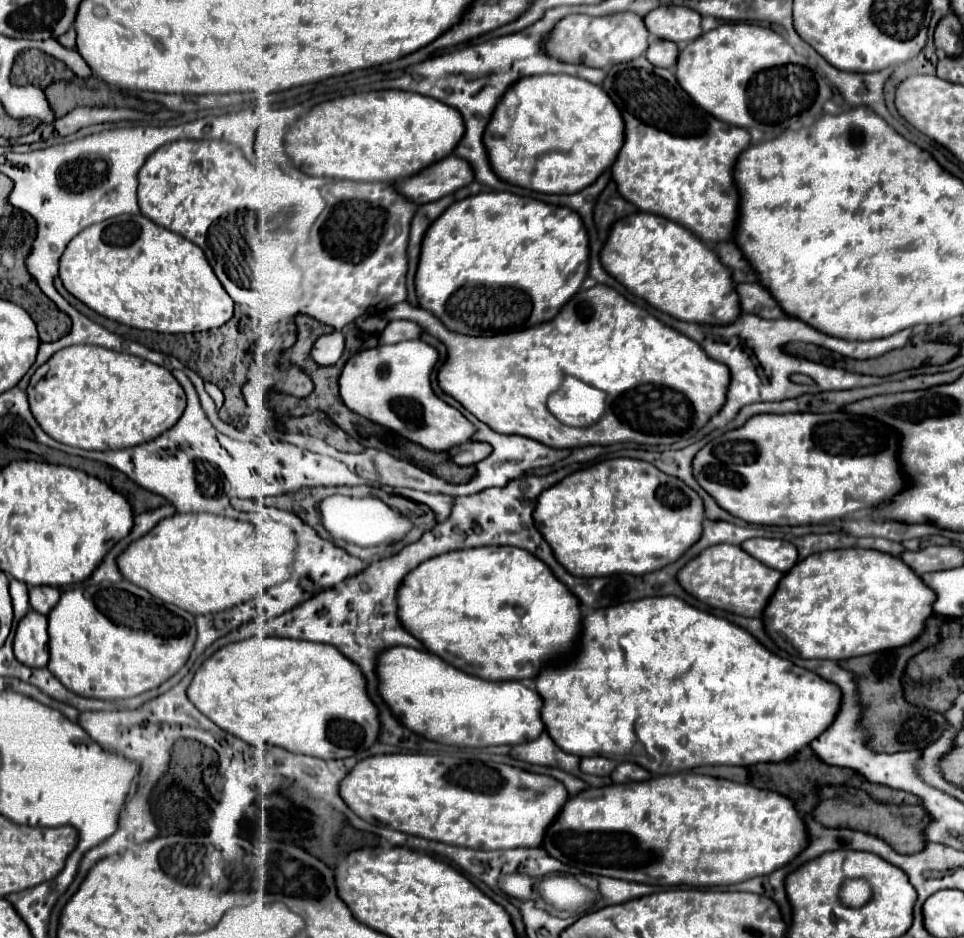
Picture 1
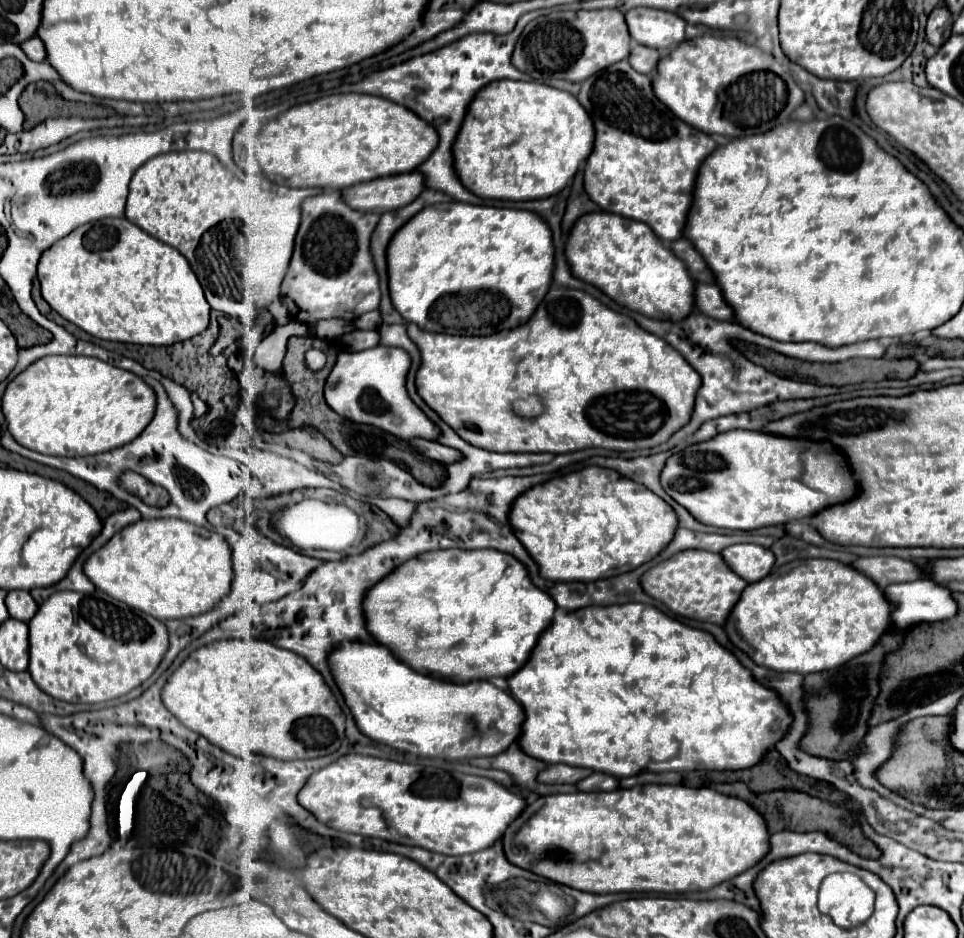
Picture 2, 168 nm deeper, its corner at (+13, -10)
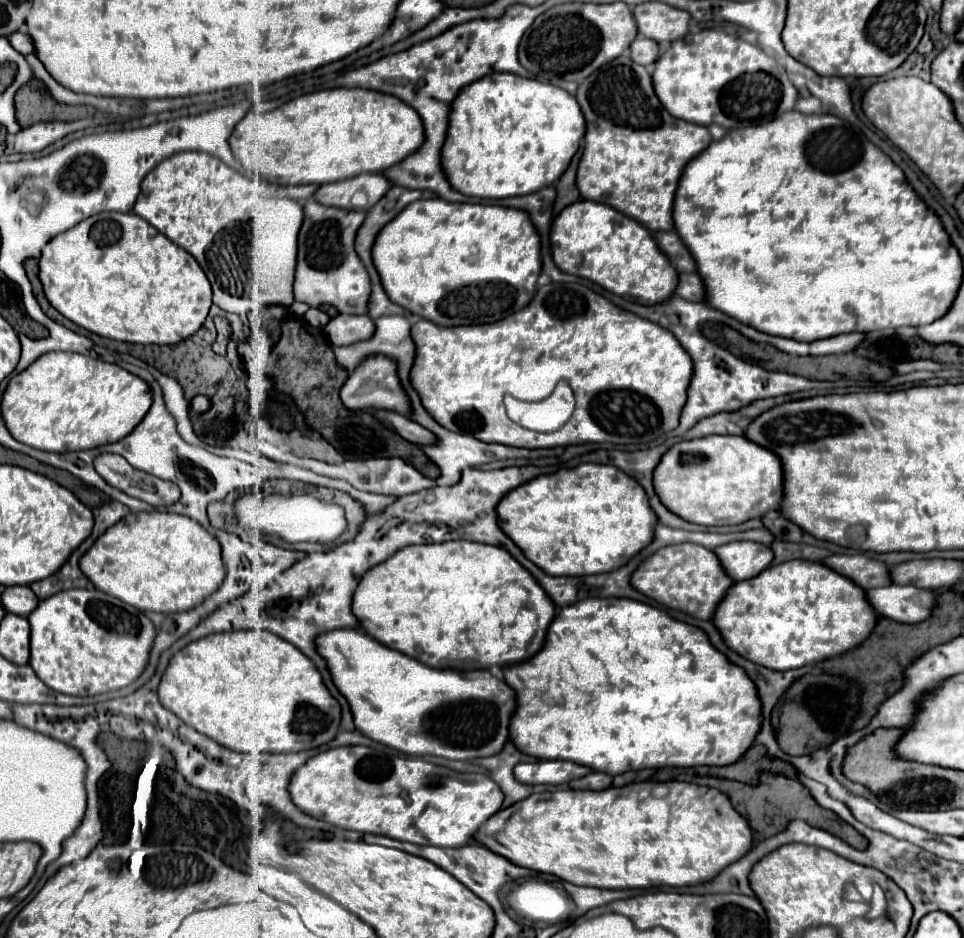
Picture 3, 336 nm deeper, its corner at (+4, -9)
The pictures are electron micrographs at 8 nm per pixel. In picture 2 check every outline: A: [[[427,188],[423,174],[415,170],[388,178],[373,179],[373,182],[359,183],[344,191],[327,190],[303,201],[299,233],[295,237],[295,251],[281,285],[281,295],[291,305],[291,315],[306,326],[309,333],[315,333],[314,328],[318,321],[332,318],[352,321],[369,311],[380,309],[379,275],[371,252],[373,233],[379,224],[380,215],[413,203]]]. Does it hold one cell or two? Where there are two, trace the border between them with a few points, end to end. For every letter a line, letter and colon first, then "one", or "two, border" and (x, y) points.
A: two, border (343, 191), (345, 200), (351, 206), (359, 210), (375, 212), (379, 216)

